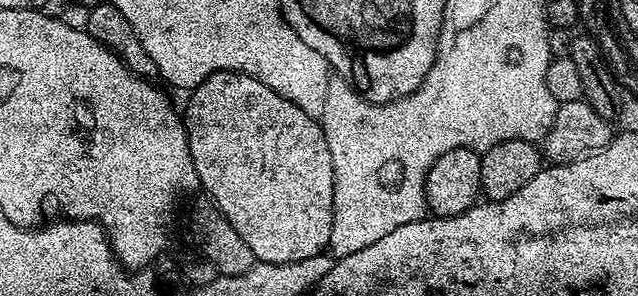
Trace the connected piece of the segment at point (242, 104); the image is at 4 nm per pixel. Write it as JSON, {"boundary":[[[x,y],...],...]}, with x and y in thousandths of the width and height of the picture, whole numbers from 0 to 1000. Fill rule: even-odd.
{"boundary":[[[345,236],[324,257],[324,270],[318,270],[318,284],[307,291],[295,331],[296,361],[287,372],[287,409],[290,456],[296,463],[299,541],[306,554],[313,639],[321,639],[320,652],[346,706],[350,730],[362,750],[362,767],[368,770],[368,784],[375,784],[376,797],[381,797],[382,821],[393,838],[401,882],[456,892],[469,878],[481,878],[495,858],[511,855],[519,811],[522,757],[522,574],[519,510],[508,466],[505,416],[498,402],[481,392],[481,378],[475,378],[475,365],[456,351],[456,338],[444,338],[444,324],[437,324],[425,297],[418,297],[418,284],[367,236]]]}

